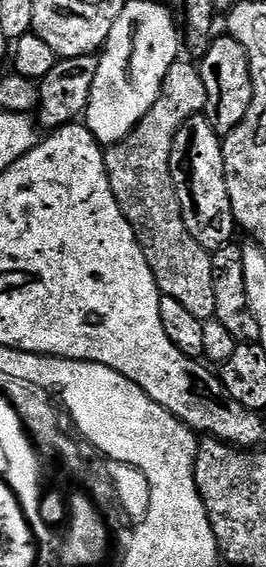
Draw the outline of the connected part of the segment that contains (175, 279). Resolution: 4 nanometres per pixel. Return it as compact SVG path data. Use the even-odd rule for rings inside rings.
M186 57L179 58L178 62L172 65L172 69L168 69L152 109L148 109L148 113L138 123L132 134L124 137L118 143L109 144L105 148L104 154L112 193L120 205L122 216L129 221L136 233L138 244L152 269L159 291L163 295L172 297L172 301L180 301L180 305L184 305L184 309L188 309L188 313L192 313L192 317L205 321L216 316L214 260L211 252L205 251L200 245L200 241L196 241L196 237L192 237L192 233L188 233L188 225L184 225L184 217L170 168L172 145L176 141L176 133L180 133L180 129L192 117L203 114L208 101L208 89L204 89L204 77L201 70L195 64L193 67L189 61L191 62Z

